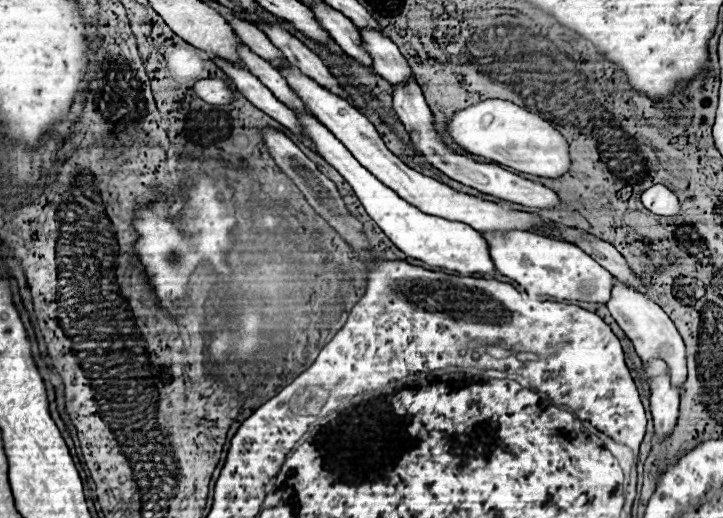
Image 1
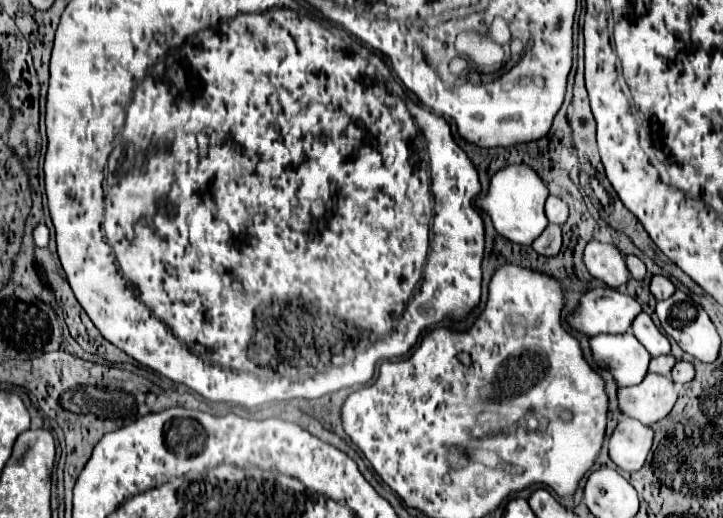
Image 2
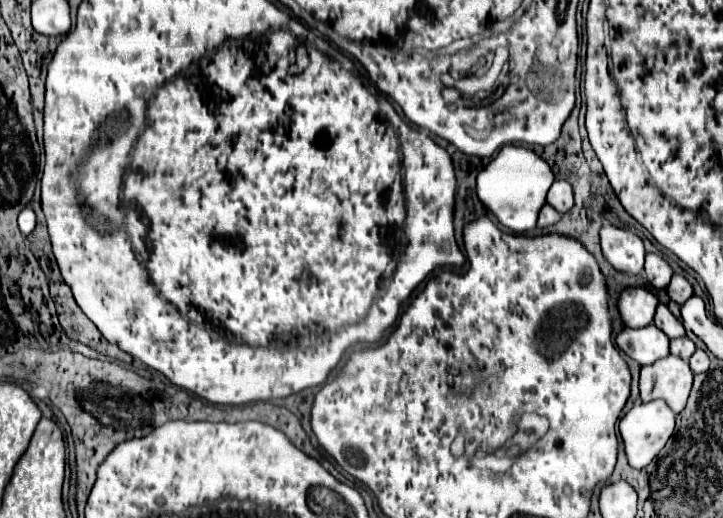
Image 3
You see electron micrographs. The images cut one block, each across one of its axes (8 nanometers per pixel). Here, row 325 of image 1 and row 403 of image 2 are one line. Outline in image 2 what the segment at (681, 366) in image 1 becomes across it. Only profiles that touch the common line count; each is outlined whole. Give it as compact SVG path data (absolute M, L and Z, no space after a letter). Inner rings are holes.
M646 374L646 378L628 388L618 388L618 408L624 416L650 426L662 420L676 402L676 386L666 376Z

